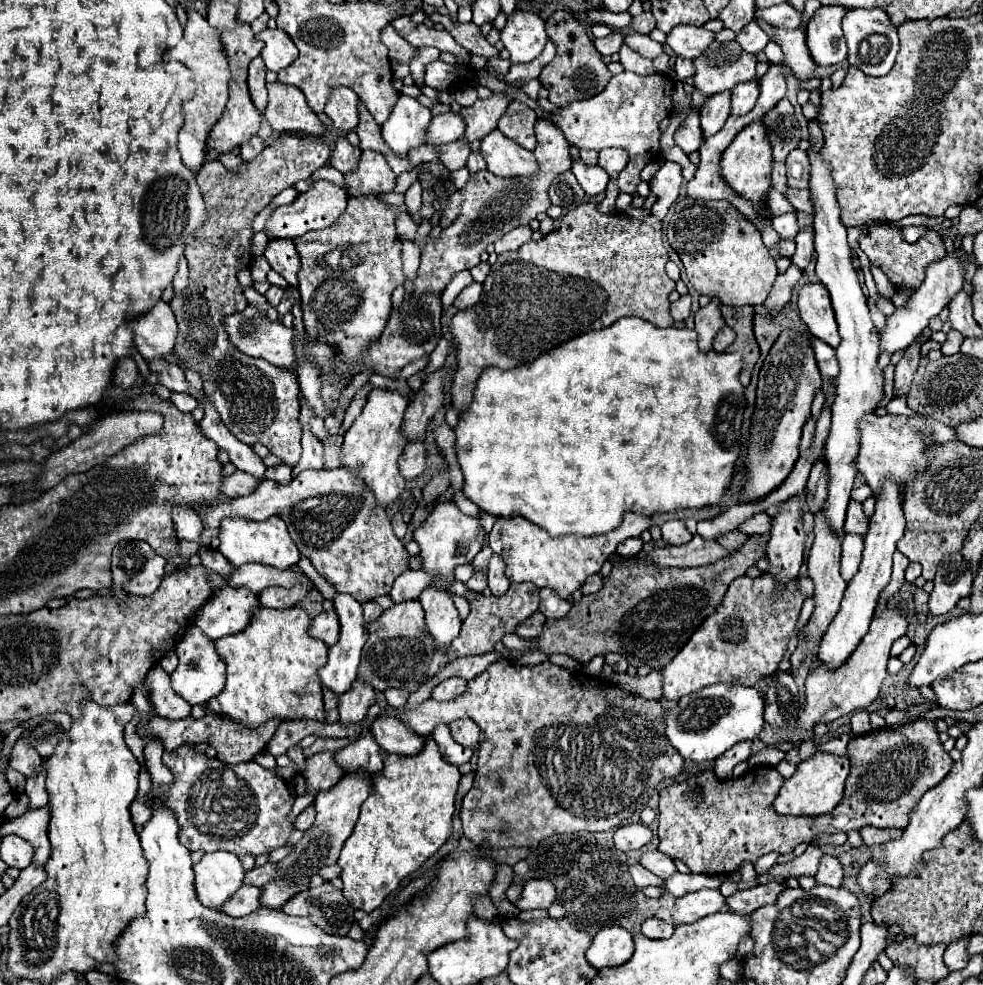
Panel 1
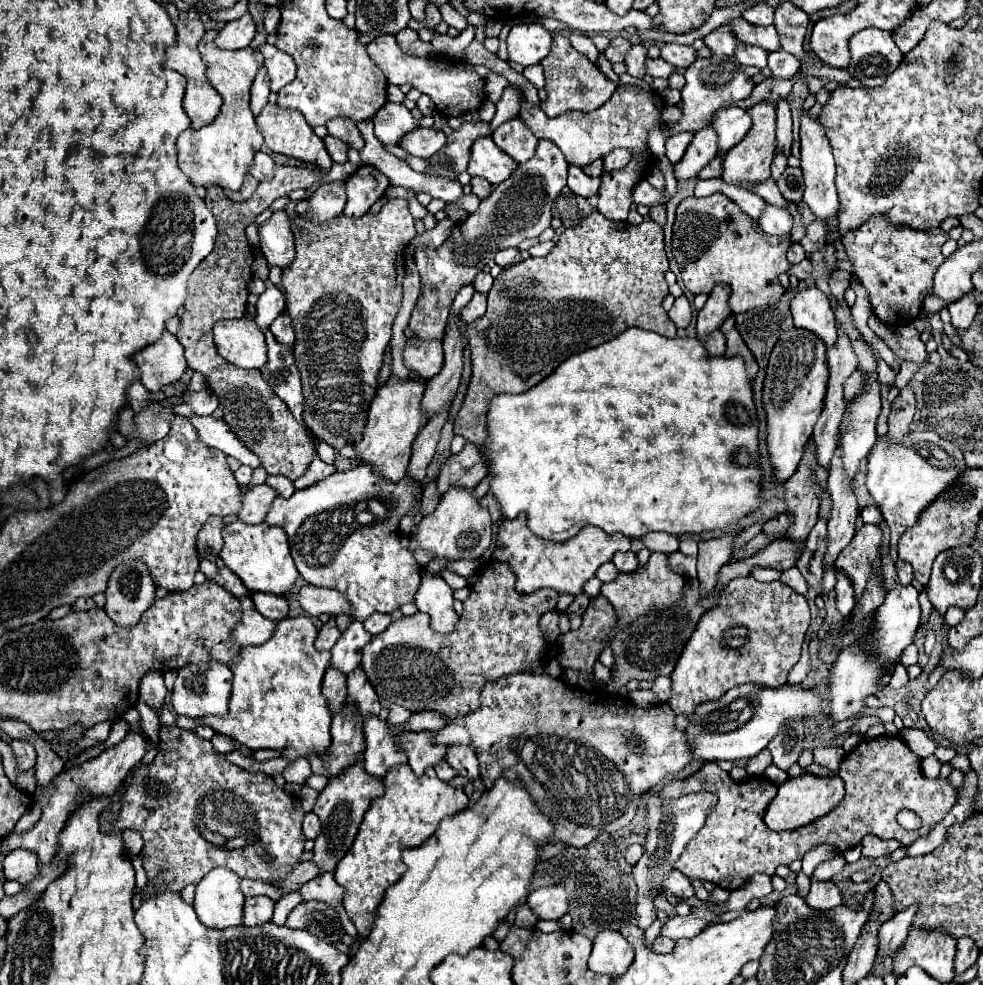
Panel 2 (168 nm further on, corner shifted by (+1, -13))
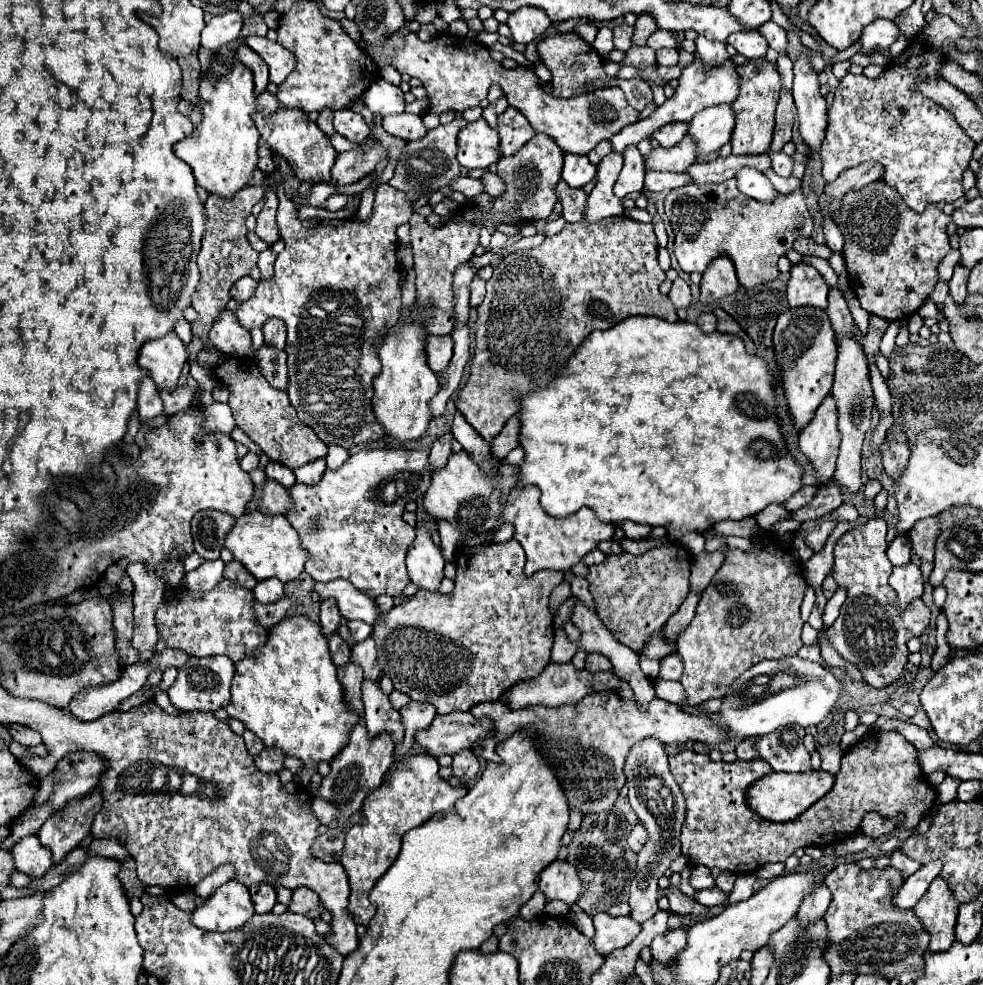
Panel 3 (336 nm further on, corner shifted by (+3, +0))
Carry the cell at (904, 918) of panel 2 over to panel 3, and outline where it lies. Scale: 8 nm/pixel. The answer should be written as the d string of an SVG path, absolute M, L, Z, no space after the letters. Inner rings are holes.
M930 862L926 866L922 866L920 870L916 870L900 888L900 894L896 896L896 906L900 906L900 910L912 910L916 906L916 902L920 900L920 896L924 896L924 892L928 890L928 886L932 884L932 880L940 874L942 862Z

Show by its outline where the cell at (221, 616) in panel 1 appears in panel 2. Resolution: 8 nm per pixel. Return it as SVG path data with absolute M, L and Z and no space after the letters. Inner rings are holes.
M242 597L240 603L242 603L242 619L234 627L234 631L232 631L234 641L238 641L240 647L266 643L272 637L272 633L274 633L274 629L276 629L278 623L272 621L272 619L262 617L256 611L256 607L254 607L254 603L252 603L250 597Z

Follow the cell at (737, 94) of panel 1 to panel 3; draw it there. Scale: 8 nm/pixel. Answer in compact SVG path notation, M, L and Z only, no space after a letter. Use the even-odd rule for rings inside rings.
M732 104L728 106L710 106L692 118L688 134L696 140L698 154L716 152L722 144L730 142L732 130L736 126L736 114Z

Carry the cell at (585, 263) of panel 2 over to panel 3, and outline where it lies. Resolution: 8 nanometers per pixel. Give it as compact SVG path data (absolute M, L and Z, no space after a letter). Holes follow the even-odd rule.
M626 216L606 218L594 224L566 224L556 236L546 238L538 248L508 254L486 282L486 298L478 306L476 348L472 358L472 374L456 398L458 412L484 438L492 440L504 422L516 414L518 404L512 392L532 392L548 384L566 366L568 358L580 342L594 330L608 330L628 316L658 316L676 322L676 308L658 292L666 274L658 266L658 240L652 224L634 222Z

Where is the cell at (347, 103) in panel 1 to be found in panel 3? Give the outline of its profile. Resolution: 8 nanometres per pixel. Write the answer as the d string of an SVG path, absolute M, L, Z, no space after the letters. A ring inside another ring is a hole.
M348 108L334 112L334 128L338 134L356 144L362 144L364 138L370 134L370 128L364 122L364 118Z

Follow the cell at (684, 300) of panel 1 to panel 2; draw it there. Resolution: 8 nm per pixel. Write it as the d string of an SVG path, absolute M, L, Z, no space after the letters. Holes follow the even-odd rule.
M680 295L680 297L674 301L674 305L672 305L672 309L668 311L668 315L670 315L670 319L676 323L676 327L688 327L690 317L692 317L692 309L690 309L688 299L686 299L684 295Z

